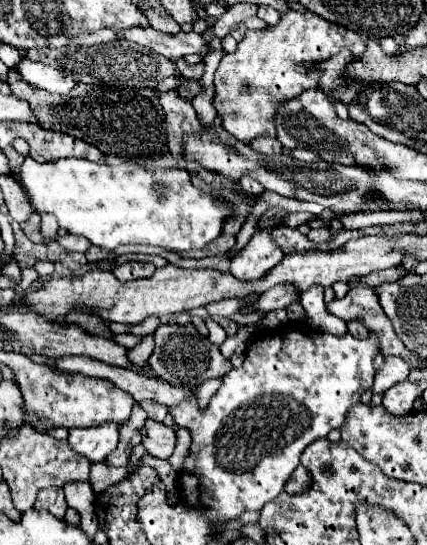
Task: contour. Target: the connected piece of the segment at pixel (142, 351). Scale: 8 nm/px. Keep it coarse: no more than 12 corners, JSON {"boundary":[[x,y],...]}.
{"boundary":[[153,335],[141,337],[129,349],[129,361],[141,369],[147,363],[153,347]]}

